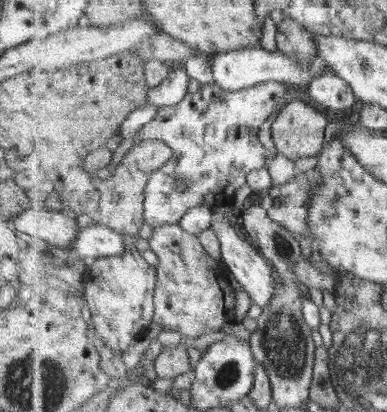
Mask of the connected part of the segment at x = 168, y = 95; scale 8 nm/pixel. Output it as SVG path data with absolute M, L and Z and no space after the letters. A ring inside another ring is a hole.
M171 63L167 73L167 77L157 86L149 88L147 94L148 105L154 105L158 110L182 103L188 94L190 76L182 63Z

